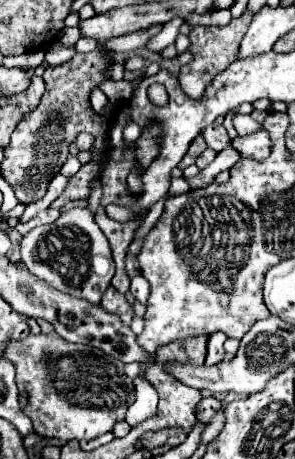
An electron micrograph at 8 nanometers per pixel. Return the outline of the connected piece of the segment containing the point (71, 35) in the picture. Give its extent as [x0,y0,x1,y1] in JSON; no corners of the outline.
[59,26,81,46]

